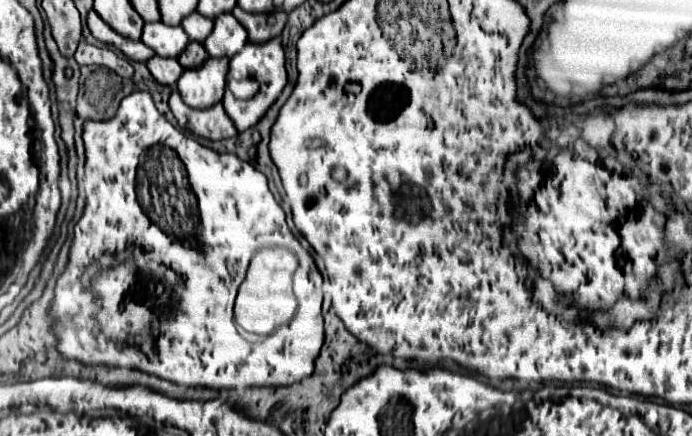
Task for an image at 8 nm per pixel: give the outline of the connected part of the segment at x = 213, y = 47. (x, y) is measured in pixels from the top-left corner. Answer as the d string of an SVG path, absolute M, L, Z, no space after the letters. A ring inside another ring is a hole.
M221 14L219 18L215 18L215 28L203 42L205 50L213 58L221 58L221 56L231 58L245 44L247 44L247 30L239 26L233 14Z

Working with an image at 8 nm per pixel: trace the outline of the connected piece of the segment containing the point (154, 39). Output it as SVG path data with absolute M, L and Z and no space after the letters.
M151 22L143 26L141 40L155 50L157 56L177 58L177 52L183 52L189 44L189 38L181 26L167 26L163 22Z

